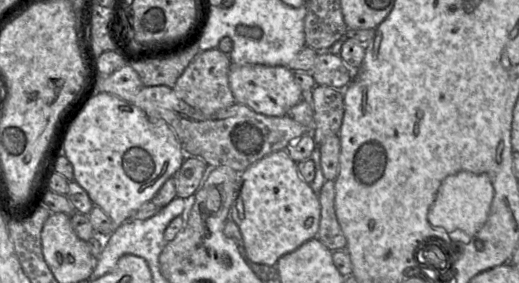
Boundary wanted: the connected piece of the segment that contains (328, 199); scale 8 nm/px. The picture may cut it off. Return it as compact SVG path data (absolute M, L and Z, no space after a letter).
M326 180L318 196L321 213L316 237L331 251L346 250L347 240L335 212L334 180Z

